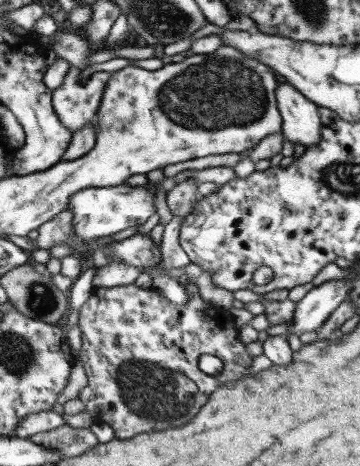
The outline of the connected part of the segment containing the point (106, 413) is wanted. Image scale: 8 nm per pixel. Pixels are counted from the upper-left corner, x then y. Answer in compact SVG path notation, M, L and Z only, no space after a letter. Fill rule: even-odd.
M190 283L185 288L188 301L179 305L166 299L158 288L141 288L134 284L113 287L93 287L89 300L79 314L82 347L79 354L88 384L79 391L78 398L96 422L106 422L114 429L116 439L132 438L140 432L178 428L190 422L210 395L218 387L236 381L248 372L253 358L246 345L238 338L238 328L232 320L220 319L220 309L205 302L198 286ZM202 354L213 354L223 362L222 371L208 375L198 367Z

